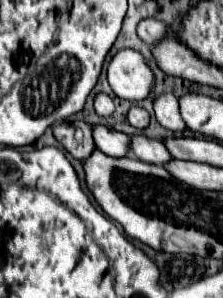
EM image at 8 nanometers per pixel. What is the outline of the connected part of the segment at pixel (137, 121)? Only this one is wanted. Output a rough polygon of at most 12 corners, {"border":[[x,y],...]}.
{"border":[[131,106],[129,124],[139,130],[149,126],[149,114],[141,106]]}

